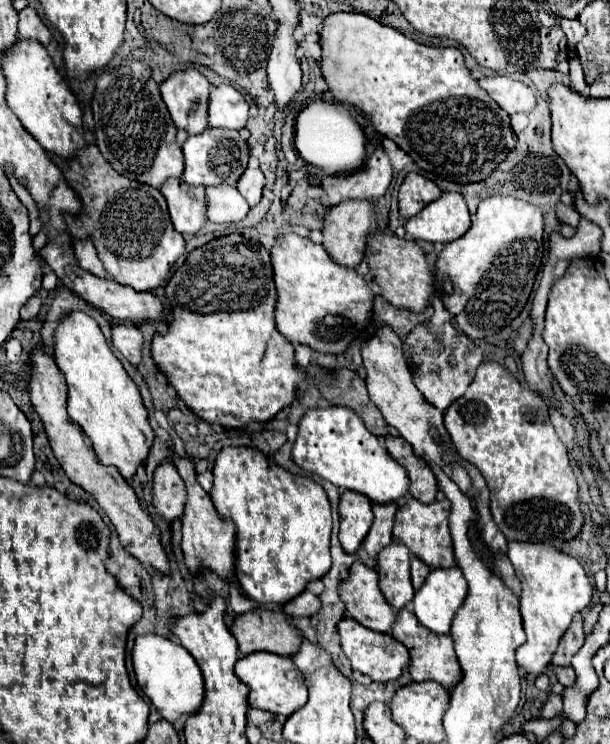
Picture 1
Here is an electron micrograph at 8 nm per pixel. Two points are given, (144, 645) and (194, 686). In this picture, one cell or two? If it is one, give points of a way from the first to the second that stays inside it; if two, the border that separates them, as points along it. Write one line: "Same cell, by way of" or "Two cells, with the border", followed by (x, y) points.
Same cell, by way of (182, 681)

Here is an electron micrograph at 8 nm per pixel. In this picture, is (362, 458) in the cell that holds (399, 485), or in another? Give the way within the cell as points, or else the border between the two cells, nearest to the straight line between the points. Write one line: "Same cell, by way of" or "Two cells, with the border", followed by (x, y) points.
Same cell, by way of (392, 473)

